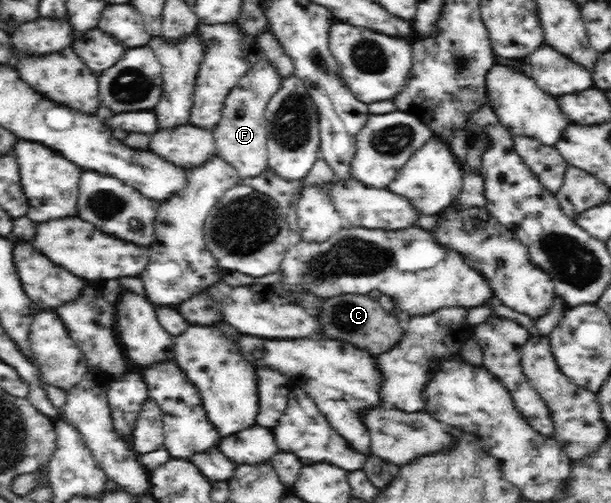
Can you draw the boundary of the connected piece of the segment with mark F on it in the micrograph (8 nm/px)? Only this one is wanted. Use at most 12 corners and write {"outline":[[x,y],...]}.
{"outline":[[256,60],[223,103],[217,154],[241,177],[268,169],[265,111],[284,78]]}

